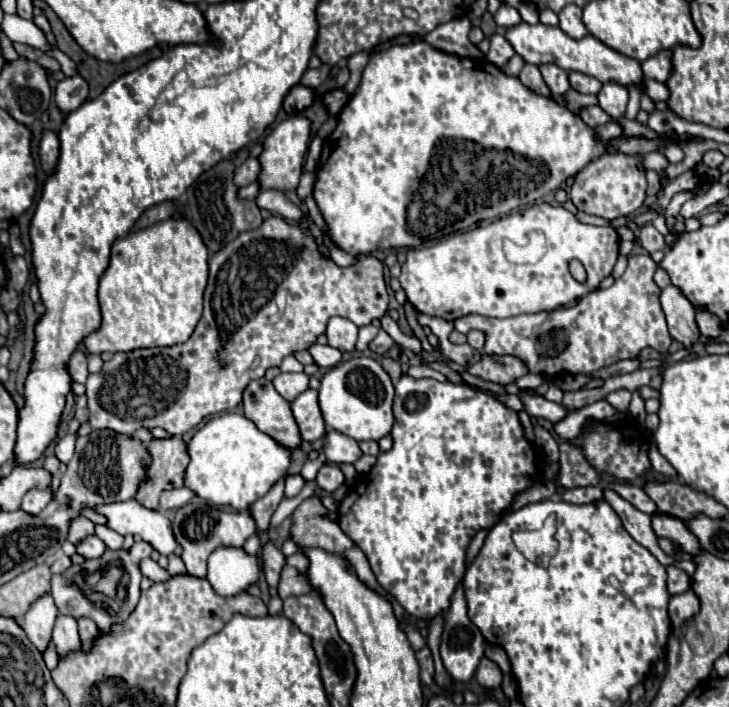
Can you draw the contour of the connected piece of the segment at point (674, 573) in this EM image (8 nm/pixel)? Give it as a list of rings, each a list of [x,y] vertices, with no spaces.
[[[667,566],[667,574],[669,574],[669,578],[667,578],[669,594],[681,594],[691,588],[691,576],[685,570],[681,570],[677,566]]]

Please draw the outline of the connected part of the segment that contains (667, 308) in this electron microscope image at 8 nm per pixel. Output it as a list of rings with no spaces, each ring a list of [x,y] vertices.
[[[675,286],[663,288],[659,300],[667,318],[671,338],[683,342],[687,348],[697,342],[699,330],[695,324],[695,308],[691,306],[691,302]]]

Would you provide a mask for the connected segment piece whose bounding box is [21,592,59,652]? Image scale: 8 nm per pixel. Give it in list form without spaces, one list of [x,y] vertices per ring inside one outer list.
[[[51,594],[39,596],[29,610],[25,612],[25,618],[21,622],[21,628],[27,632],[29,640],[43,652],[47,642],[51,640],[51,630],[53,622],[57,618],[59,610],[55,610],[55,602],[51,602]]]

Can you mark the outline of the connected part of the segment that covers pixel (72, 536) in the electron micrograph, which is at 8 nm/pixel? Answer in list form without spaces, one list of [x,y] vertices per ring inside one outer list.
[[[83,516],[83,518],[73,520],[73,524],[69,528],[69,542],[73,542],[77,546],[79,542],[83,542],[83,538],[93,536],[93,534],[95,534],[95,524]]]

